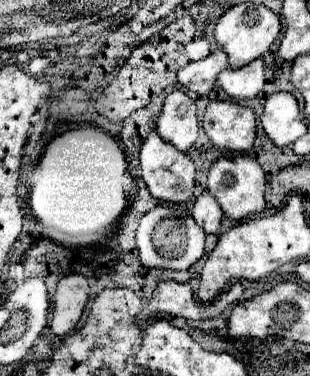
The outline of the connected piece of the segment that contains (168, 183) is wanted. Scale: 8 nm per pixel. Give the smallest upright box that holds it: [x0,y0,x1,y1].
[140,131,196,203]

